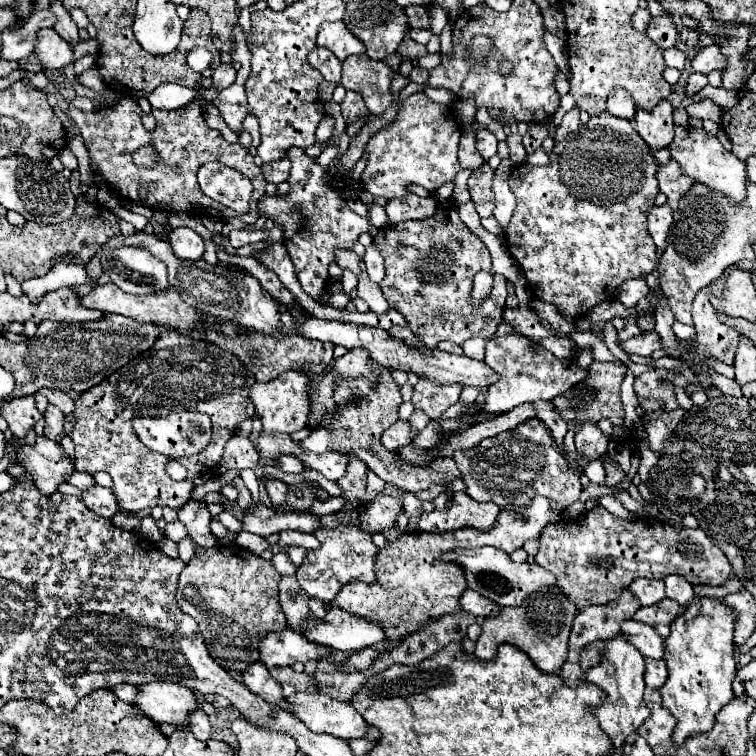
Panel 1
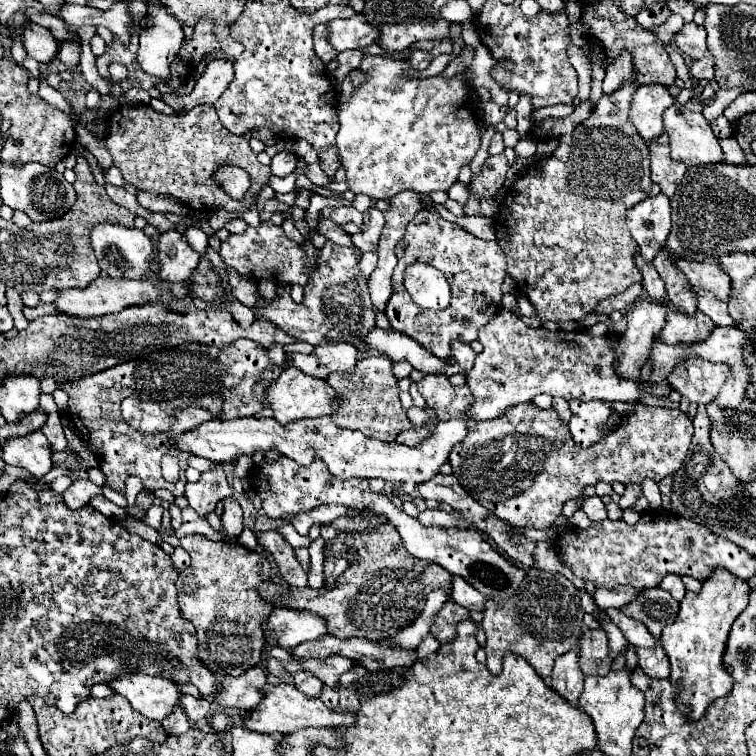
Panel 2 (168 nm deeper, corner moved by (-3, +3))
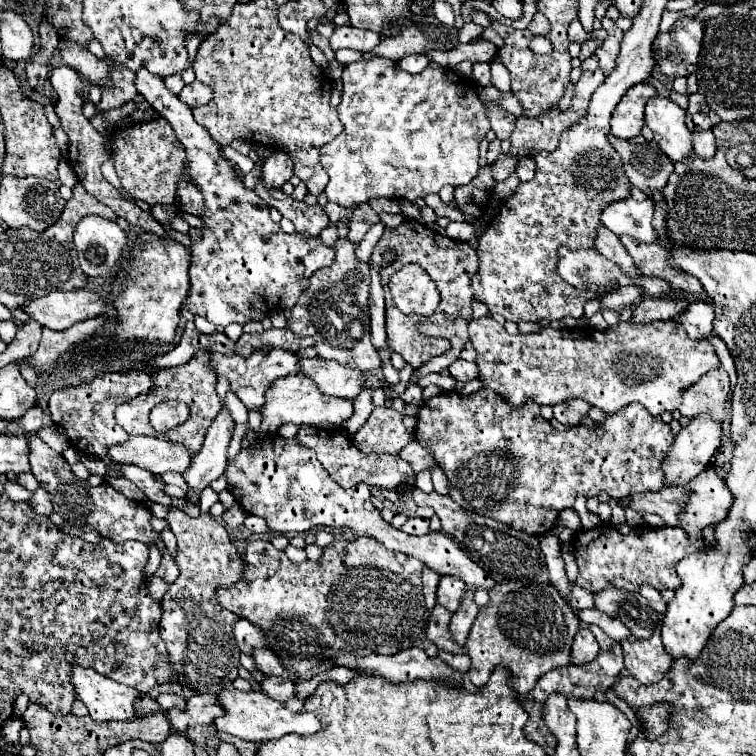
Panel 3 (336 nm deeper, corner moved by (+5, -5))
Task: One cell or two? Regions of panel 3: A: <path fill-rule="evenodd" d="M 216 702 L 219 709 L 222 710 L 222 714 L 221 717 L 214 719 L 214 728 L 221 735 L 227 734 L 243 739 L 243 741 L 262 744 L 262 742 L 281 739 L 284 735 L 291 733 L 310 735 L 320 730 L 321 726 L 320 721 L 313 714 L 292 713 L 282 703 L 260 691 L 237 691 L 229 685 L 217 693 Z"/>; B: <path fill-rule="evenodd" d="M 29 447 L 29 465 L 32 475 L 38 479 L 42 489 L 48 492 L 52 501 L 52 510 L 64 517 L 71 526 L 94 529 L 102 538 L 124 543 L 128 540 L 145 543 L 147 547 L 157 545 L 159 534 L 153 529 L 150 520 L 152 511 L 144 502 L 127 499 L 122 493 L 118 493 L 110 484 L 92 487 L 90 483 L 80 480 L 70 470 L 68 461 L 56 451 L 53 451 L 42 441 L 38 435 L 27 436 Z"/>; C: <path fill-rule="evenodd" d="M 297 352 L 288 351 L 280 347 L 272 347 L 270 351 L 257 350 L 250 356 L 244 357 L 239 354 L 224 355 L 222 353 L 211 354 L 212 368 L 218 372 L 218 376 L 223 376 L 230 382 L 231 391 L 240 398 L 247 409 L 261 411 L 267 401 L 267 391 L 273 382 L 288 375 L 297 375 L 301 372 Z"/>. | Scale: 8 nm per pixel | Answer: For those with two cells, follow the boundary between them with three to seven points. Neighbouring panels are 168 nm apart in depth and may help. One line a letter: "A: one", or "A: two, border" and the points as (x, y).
A: one
B: one
C: one

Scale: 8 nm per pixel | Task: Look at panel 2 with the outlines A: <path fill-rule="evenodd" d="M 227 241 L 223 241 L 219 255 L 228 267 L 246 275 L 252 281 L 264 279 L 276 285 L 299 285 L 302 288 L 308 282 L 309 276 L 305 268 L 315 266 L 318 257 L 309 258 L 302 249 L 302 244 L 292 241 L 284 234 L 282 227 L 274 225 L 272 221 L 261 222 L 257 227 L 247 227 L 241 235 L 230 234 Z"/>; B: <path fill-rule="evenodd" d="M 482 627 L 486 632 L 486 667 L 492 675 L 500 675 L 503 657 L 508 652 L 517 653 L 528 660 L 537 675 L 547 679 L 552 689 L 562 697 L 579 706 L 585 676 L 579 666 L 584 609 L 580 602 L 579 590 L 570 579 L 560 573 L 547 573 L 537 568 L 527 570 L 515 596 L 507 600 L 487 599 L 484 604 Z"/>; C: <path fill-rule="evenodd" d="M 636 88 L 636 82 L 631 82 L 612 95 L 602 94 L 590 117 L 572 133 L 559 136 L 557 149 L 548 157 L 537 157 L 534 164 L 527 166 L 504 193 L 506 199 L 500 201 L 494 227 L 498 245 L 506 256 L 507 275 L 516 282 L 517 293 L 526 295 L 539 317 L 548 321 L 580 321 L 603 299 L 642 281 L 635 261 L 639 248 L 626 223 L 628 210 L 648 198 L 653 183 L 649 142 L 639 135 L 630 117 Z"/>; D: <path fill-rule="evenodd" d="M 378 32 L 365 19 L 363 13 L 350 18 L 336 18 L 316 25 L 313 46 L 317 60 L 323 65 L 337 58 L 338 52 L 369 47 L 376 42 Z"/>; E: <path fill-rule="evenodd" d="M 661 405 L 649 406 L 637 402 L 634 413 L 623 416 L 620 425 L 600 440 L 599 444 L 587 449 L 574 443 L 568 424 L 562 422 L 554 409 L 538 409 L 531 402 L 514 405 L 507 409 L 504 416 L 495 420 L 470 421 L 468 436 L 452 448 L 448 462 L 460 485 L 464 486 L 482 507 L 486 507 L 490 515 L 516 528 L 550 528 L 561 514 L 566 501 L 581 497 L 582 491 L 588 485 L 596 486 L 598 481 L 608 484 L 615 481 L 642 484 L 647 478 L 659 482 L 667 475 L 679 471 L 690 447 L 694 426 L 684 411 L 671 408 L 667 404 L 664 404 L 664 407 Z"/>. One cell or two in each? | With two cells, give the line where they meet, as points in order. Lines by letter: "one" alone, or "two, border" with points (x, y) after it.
A: one
B: two, border (577, 641), (554, 660), (547, 680)
C: one
D: two, border (326, 23), (327, 40), (337, 52)
E: one

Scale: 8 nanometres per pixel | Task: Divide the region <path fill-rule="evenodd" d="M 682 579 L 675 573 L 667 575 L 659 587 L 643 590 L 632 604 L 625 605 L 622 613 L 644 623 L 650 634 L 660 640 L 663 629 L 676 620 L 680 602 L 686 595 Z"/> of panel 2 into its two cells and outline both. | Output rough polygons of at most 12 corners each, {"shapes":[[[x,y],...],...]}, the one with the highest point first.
{"shapes":[[[669,574],[659,587],[682,602],[687,592],[683,576]],[[661,587],[621,609],[660,640],[680,602]]]}

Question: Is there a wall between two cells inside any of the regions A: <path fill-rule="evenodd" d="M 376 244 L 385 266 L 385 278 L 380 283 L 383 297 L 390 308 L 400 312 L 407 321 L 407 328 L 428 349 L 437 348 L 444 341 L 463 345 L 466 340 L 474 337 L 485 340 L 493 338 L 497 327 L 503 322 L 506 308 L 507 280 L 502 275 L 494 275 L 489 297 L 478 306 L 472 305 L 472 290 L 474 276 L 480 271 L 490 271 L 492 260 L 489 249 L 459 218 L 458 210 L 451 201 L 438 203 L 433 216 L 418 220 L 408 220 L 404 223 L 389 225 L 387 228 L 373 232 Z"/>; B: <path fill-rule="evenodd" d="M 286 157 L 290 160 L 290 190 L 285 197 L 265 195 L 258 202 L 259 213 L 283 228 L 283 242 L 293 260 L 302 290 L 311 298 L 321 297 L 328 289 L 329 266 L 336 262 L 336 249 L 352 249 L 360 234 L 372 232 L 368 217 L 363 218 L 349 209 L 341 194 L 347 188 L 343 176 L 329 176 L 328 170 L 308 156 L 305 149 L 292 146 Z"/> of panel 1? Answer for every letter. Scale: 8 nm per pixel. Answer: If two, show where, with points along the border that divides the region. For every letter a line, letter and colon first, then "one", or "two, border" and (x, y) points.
A: one
B: one

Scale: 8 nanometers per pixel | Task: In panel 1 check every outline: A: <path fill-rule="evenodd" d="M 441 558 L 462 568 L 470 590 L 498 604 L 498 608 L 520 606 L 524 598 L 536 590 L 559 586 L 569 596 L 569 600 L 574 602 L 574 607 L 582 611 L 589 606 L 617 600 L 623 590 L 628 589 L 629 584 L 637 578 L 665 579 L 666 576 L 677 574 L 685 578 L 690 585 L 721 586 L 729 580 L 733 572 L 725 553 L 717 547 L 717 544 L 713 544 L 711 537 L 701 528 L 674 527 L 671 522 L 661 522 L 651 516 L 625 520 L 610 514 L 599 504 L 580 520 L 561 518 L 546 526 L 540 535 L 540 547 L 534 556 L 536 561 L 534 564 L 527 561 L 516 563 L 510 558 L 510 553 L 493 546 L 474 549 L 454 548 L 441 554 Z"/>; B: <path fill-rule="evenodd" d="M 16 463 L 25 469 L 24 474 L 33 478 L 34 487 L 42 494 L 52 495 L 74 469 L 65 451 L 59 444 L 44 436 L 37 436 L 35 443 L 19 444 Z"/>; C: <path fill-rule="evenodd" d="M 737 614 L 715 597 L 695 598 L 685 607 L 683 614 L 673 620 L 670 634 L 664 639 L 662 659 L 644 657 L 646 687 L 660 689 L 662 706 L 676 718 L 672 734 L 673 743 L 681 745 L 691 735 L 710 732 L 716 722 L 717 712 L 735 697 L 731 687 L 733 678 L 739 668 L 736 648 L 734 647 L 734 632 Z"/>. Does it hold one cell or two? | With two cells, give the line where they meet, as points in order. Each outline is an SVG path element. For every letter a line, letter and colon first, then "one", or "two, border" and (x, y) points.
A: two, border (535, 563), (544, 567), (551, 574), (556, 585)
B: one
C: two, border (661, 659), (666, 666), (667, 676), (659, 688)

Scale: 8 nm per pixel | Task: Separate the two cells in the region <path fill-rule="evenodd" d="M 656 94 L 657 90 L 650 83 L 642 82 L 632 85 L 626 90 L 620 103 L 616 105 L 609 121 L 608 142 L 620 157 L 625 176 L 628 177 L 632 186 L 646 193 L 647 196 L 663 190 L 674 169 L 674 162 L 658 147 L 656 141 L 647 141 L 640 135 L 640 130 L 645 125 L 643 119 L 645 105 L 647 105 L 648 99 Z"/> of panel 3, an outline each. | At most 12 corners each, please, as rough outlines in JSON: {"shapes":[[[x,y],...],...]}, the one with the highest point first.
{"shapes":[[[650,83],[626,90],[609,121],[610,134],[631,139],[645,125],[644,109],[657,94]],[[642,135],[608,142],[628,181],[649,196],[661,191],[674,162]]]}

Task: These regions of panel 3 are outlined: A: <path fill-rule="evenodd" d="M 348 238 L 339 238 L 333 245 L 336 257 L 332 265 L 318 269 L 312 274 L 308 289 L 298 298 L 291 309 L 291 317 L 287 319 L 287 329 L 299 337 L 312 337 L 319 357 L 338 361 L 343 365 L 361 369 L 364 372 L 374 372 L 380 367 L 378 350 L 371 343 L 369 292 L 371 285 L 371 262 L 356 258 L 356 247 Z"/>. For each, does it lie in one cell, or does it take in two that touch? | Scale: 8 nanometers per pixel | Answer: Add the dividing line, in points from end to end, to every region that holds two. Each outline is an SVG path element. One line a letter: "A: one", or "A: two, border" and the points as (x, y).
A: one

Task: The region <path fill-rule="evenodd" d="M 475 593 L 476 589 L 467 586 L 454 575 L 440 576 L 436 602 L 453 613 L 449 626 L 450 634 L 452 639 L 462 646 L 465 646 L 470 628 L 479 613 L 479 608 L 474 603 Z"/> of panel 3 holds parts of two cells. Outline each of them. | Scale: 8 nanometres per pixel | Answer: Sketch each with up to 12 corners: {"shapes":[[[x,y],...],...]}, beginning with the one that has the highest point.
{"shapes":[[[454,575],[440,576],[437,604],[454,613],[467,585]],[[466,587],[450,621],[451,637],[465,646],[479,613],[476,589]]]}

